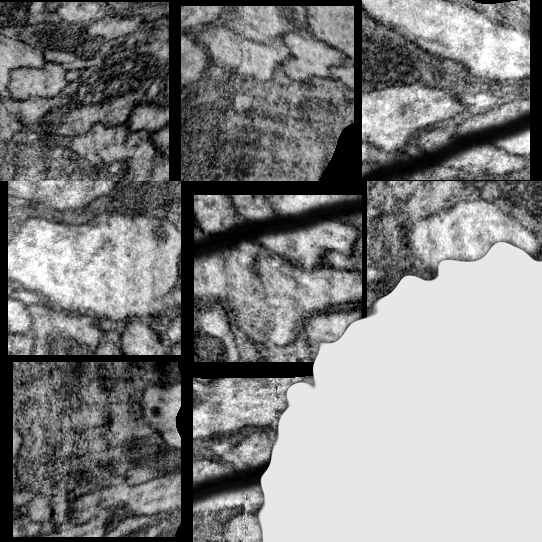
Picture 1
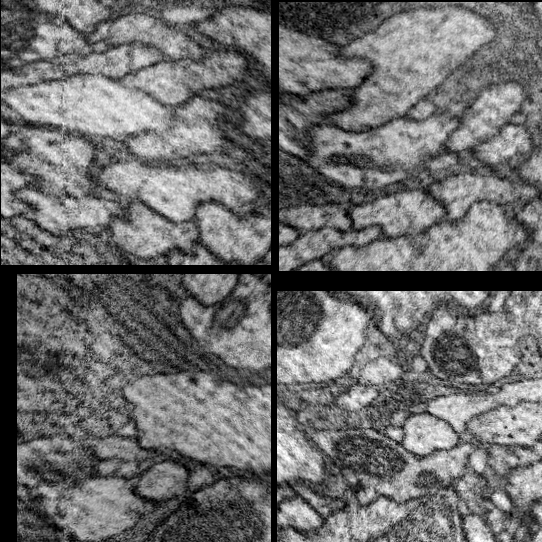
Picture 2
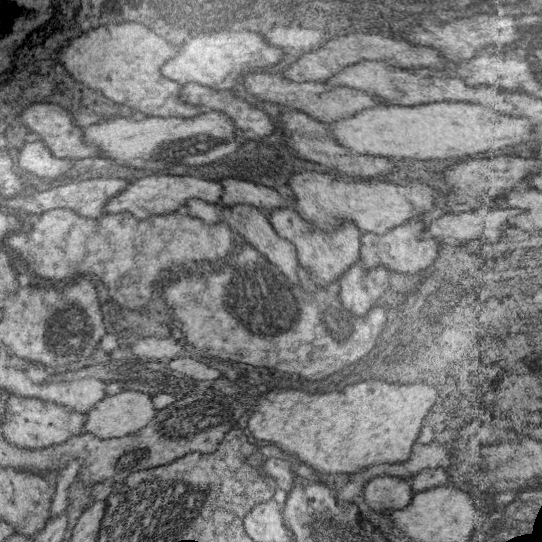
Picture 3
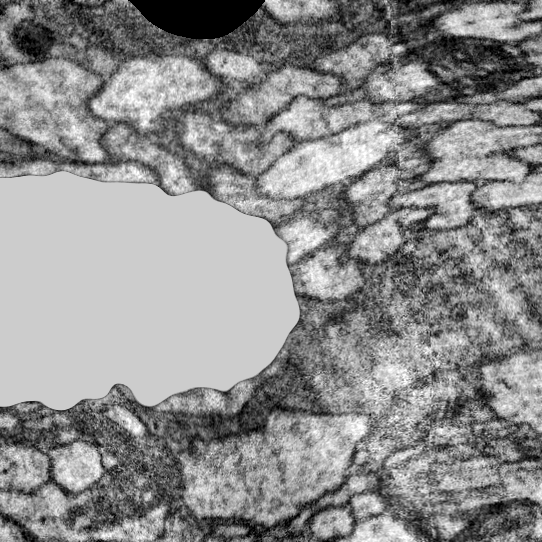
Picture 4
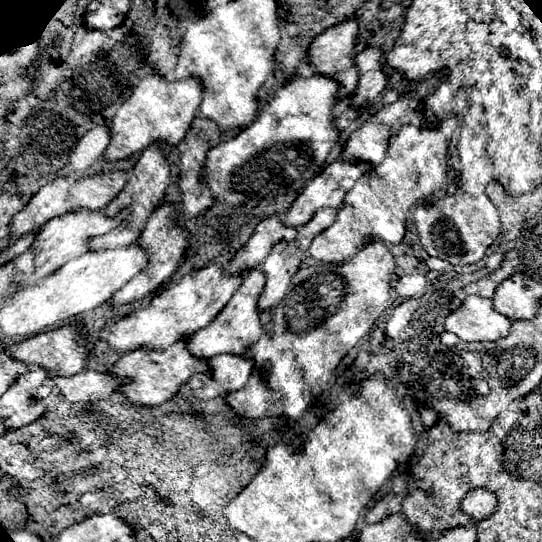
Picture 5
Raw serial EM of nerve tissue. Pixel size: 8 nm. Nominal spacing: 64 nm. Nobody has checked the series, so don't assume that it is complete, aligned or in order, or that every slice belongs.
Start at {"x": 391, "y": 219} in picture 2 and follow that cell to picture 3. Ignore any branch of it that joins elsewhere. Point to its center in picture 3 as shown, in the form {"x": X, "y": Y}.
{"x": 149, "y": 195}

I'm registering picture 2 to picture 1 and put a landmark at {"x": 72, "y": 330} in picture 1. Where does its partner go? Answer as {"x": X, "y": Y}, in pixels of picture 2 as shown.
{"x": 249, "y": 490}

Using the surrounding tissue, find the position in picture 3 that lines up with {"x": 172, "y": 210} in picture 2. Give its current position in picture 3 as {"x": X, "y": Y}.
{"x": 381, "y": 222}

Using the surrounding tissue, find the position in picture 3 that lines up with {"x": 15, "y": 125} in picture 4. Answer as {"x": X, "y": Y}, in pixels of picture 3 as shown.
{"x": 93, "y": 86}

